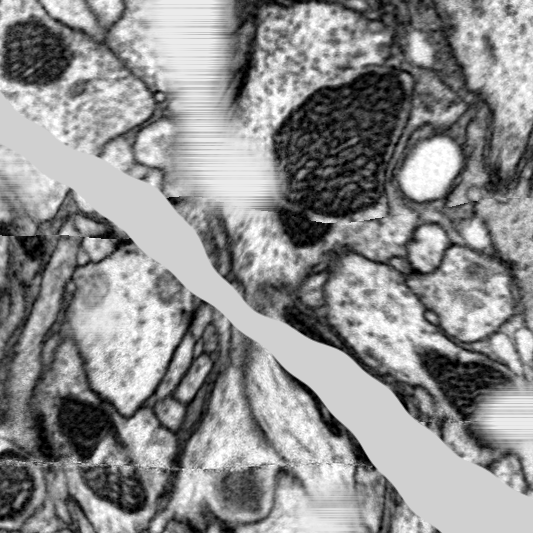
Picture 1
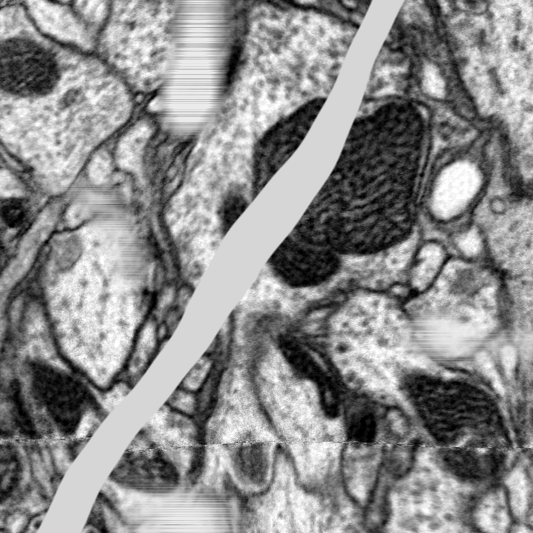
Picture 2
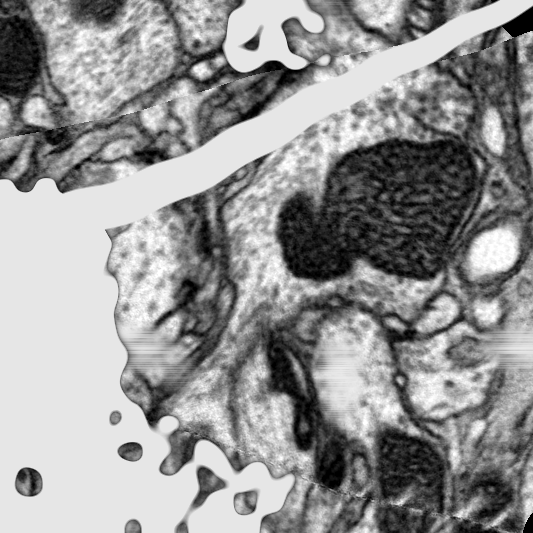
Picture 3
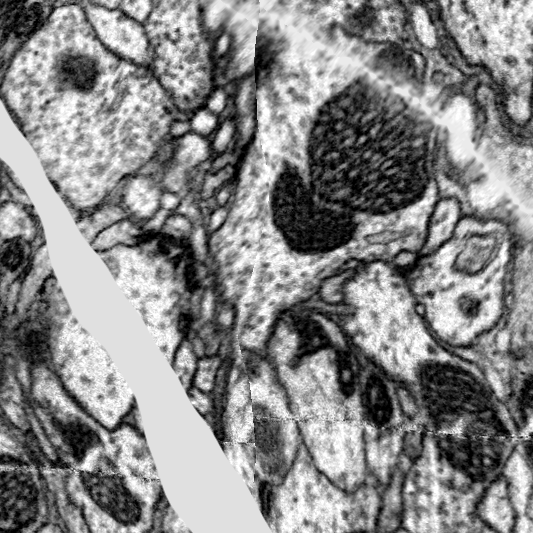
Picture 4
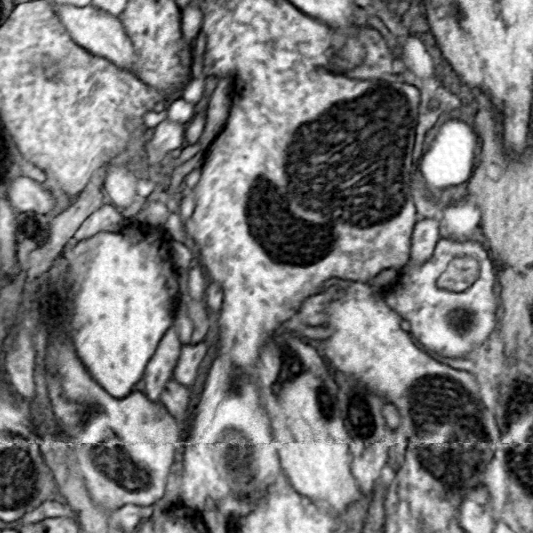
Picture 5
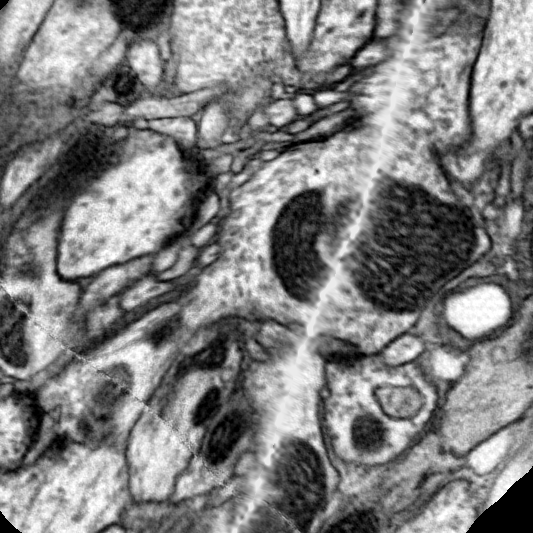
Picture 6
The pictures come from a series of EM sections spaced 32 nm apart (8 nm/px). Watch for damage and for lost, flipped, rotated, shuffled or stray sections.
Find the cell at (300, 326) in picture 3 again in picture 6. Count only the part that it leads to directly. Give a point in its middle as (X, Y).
(271, 334)

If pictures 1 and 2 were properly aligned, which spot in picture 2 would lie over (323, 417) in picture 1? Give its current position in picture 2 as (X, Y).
(323, 400)

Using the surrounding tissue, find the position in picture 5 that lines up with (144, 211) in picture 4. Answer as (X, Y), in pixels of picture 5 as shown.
(122, 197)

